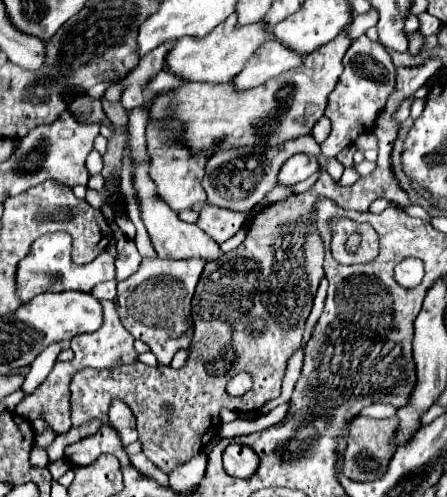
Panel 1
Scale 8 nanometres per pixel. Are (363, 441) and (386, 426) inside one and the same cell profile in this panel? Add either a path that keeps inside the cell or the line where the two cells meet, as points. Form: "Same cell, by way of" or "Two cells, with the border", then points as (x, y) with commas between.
Same cell, by way of (374, 431)

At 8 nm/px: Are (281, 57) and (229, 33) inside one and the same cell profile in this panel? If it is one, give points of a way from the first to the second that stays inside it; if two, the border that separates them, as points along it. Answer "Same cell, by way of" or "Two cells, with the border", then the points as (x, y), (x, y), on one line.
Two cells, with the border (232, 83), (232, 80), (243, 70), (245, 63), (253, 56), (253, 51), (256, 51), (257, 47), (261, 46), (261, 43), (273, 38)

